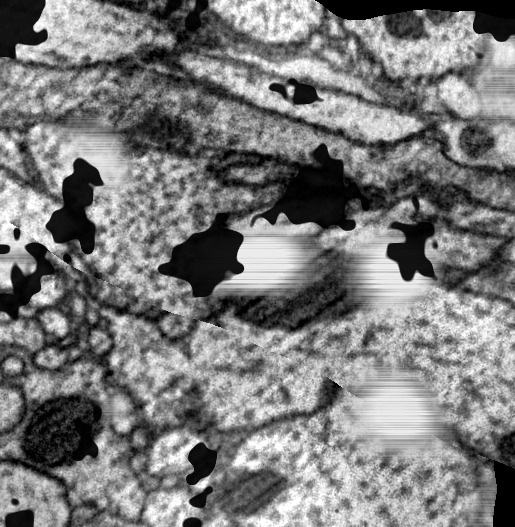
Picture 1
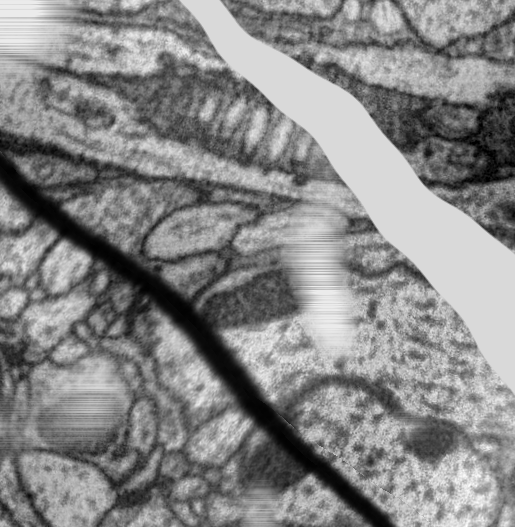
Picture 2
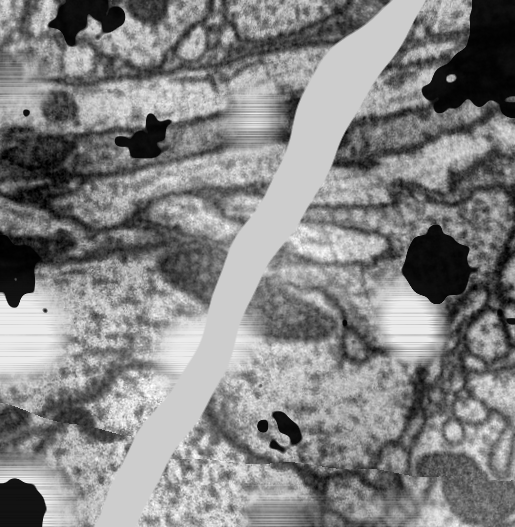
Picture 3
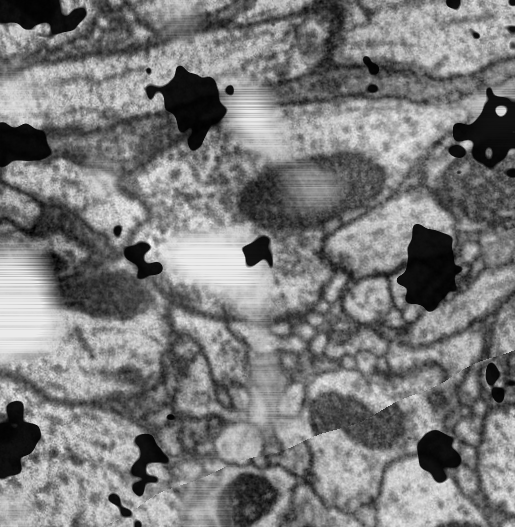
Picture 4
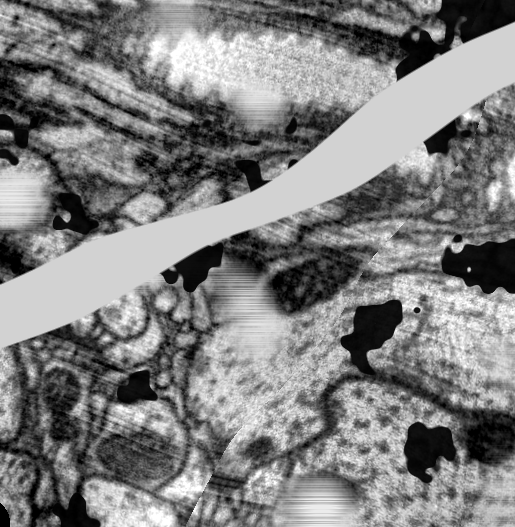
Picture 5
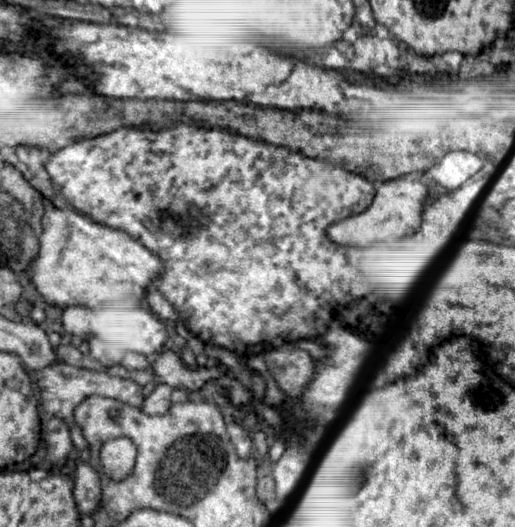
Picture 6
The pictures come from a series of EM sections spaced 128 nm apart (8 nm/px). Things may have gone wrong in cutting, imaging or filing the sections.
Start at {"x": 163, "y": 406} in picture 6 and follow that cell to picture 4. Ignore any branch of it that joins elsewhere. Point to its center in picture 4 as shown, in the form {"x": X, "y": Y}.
{"x": 366, "y": 362}

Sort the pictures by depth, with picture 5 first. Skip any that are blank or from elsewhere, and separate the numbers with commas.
5, 2, 3, 1, 6, 4

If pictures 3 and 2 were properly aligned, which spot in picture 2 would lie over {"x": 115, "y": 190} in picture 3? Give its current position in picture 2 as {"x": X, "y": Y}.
{"x": 459, "y": 159}

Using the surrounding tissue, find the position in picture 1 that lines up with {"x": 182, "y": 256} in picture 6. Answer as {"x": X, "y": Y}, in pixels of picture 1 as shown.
{"x": 125, "y": 233}

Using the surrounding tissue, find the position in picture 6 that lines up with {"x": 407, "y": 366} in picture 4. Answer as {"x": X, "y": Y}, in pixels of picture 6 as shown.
{"x": 121, "y": 407}

